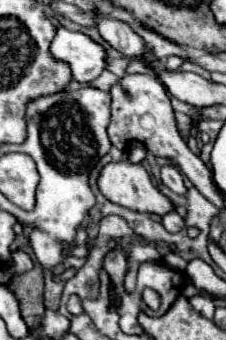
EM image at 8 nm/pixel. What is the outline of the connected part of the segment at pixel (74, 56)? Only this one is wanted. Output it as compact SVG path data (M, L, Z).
M59 27L51 43L51 53L71 65L73 79L79 83L89 83L107 69L105 47L81 31Z

